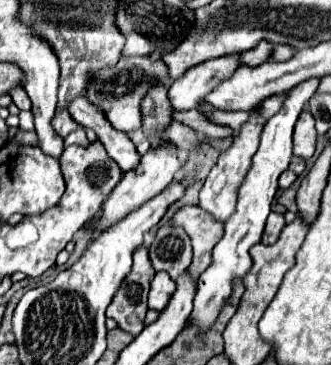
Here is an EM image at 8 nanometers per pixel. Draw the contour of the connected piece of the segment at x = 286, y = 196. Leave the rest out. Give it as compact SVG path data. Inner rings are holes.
M290 187L290 189L282 191L282 193L280 193L280 197L278 197L278 203L282 203L288 211L298 213L298 207L296 207L296 189L294 189L294 187Z

